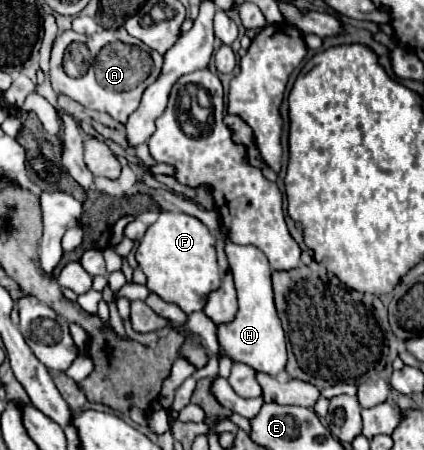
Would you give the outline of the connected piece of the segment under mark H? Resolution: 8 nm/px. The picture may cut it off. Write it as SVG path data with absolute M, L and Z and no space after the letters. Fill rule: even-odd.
M226 241L226 257L230 263L230 271L234 277L234 287L238 293L238 315L232 323L226 323L218 327L218 341L224 355L228 355L232 361L242 361L252 365L256 371L278 375L286 367L286 335L280 325L276 307L274 307L274 295L272 295L272 267L268 265L268 259L264 253L252 245L236 245L232 241Z

